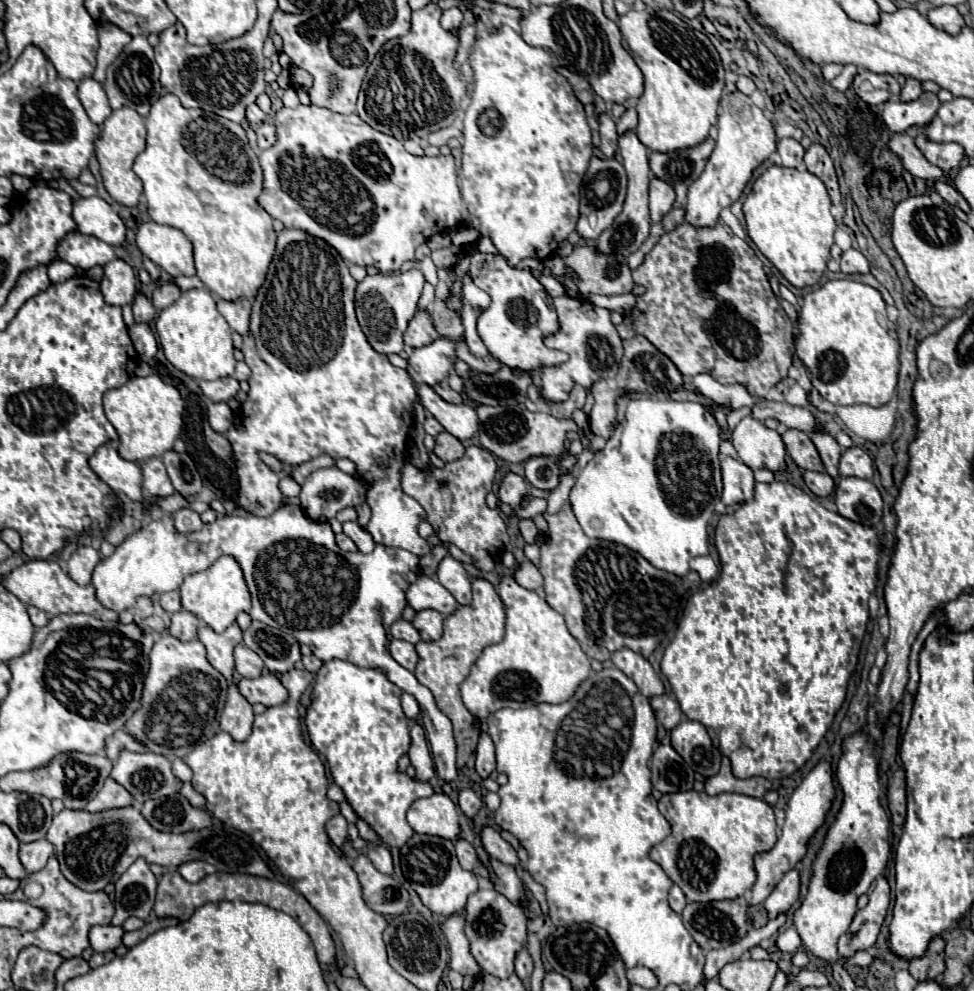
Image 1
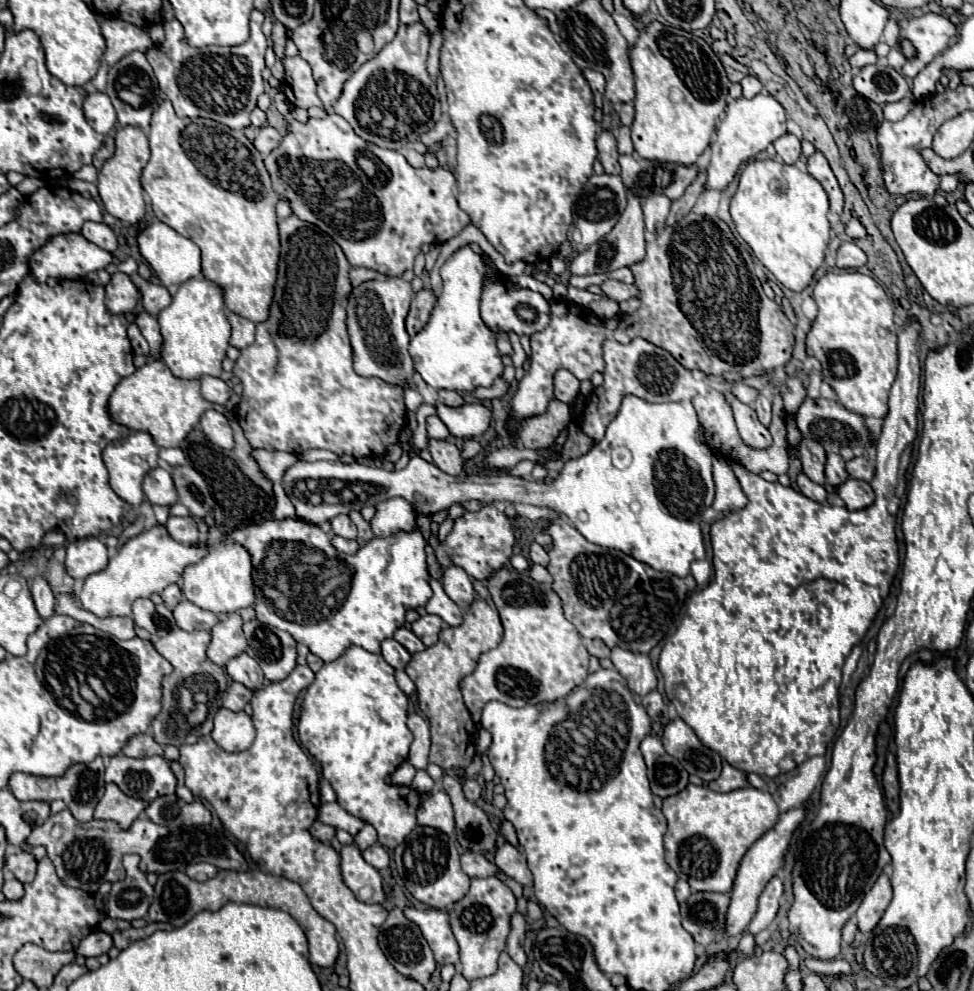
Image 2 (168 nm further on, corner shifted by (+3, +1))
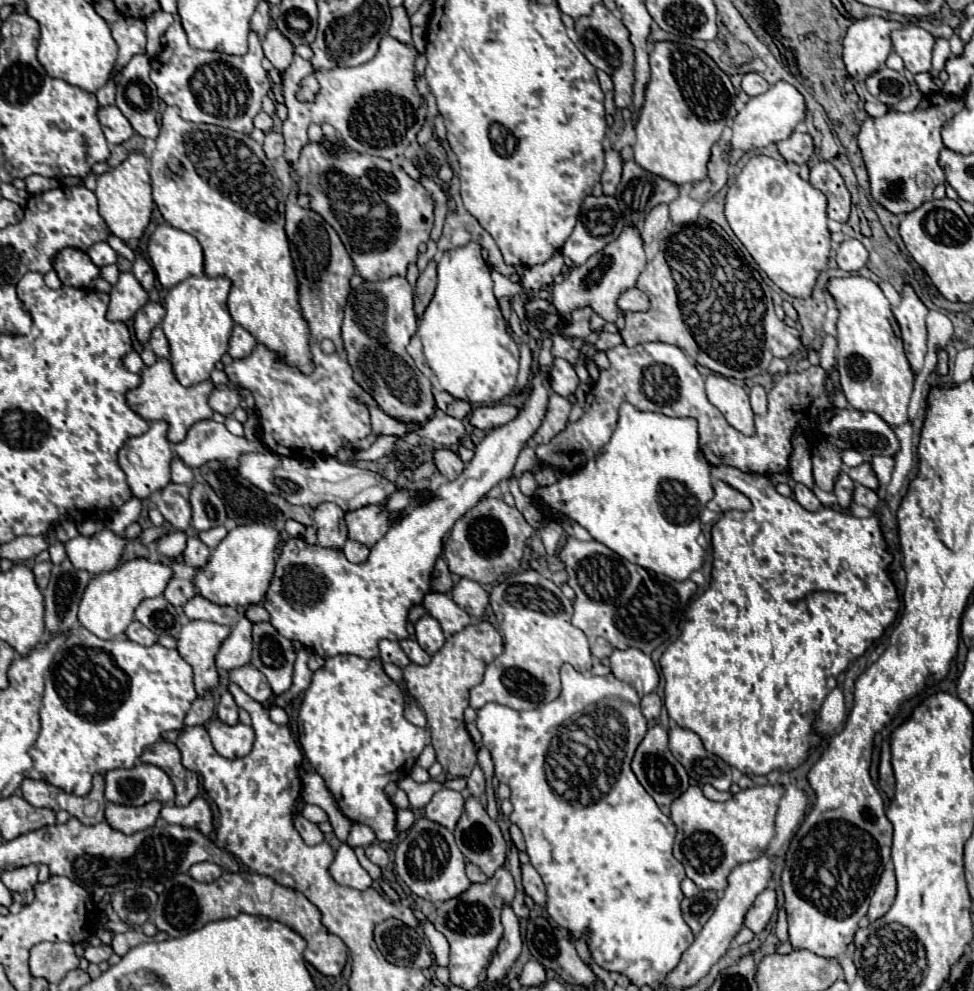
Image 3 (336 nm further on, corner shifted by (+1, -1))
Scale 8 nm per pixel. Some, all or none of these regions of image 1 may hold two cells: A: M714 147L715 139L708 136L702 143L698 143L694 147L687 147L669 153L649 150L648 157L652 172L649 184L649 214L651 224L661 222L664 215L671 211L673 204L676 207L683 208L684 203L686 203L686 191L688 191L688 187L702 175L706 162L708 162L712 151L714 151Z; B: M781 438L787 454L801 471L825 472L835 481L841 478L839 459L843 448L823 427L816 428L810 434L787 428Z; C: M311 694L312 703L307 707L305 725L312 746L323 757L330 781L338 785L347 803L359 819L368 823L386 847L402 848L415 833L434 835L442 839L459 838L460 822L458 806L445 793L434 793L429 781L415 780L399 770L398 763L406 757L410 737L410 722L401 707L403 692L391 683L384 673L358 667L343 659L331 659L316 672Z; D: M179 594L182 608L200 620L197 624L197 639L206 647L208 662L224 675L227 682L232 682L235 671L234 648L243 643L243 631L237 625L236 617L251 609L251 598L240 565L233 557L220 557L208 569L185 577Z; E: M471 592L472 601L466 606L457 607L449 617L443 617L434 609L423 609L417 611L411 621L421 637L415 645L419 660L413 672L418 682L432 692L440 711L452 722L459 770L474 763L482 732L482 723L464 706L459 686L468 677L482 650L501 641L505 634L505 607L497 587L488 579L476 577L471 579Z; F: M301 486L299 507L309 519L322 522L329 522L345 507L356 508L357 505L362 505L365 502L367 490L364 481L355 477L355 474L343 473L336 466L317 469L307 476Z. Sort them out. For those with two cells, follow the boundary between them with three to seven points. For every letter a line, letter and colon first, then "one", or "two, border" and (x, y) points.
A: two, border (652, 175), (667, 180), (670, 183), (675, 192), (674, 203)
B: two, border (809, 434), (809, 439), (817, 450), (825, 471)
C: two, border (433, 793), (417, 798), (406, 809), (405, 818), (415, 832)
D: two, border (200, 621), (203, 621), (215, 632), (221, 632), (235, 622)
E: two, border (444, 617), (441, 635), (435, 640), (421, 641)
F: one

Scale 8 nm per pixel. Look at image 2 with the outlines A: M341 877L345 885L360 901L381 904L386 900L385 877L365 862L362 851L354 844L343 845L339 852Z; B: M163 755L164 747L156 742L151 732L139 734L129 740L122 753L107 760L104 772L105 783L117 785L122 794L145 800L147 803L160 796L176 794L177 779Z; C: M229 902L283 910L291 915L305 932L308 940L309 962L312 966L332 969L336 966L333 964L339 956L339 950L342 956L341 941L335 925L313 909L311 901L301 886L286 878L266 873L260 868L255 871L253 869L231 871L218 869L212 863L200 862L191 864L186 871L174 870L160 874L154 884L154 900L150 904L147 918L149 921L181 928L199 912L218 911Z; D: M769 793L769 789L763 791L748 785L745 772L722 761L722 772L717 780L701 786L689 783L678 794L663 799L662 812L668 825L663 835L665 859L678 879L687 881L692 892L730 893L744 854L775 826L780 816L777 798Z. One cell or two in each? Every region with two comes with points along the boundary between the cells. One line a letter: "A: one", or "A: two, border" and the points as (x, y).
A: one
B: two, border (121, 753), (136, 758), (152, 754), (160, 754), (162, 756)
C: two, border (218, 869), (212, 877), (203, 881), (191, 878), (186, 871)
D: two, border (707, 784), (714, 791), (720, 792), (731, 791), (747, 785)

